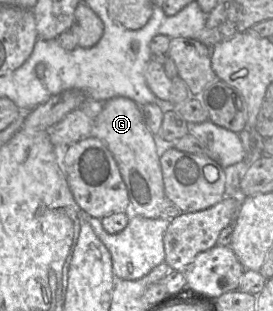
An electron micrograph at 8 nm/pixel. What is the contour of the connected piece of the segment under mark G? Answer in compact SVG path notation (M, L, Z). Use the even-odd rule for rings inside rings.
M124 97L103 102L89 136L100 139L114 157L128 192L132 215L159 218L167 200L160 166L162 144L144 124L140 106Z

